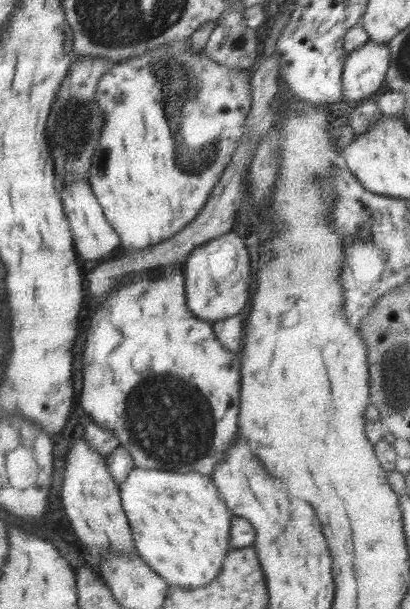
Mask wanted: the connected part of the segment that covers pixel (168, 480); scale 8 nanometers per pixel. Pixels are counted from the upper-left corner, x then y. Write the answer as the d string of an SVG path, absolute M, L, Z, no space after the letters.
M134 467L129 471L129 475L124 479L124 482L119 486L120 500L123 511L127 516L129 522L129 529L131 532L131 539L135 546L136 554L147 563L155 573L167 581L167 584L177 584L183 588L201 588L205 584L209 584L215 576L219 575L219 570L223 567L223 557L229 552L231 546L229 545L229 528L231 525L231 517L233 516L226 508L222 498L219 495L218 489L214 486L212 478L205 474L198 474L198 472L186 472L182 474L181 471L168 470L146 470L145 468Z

